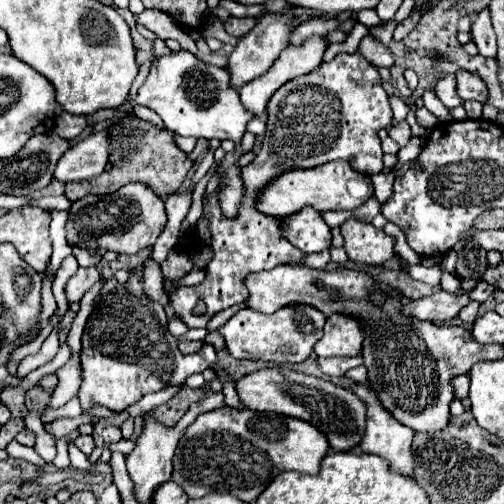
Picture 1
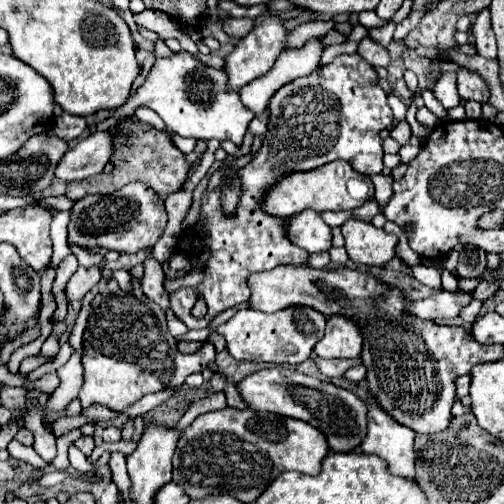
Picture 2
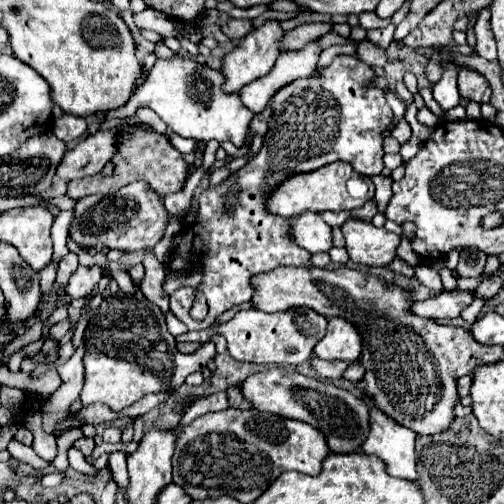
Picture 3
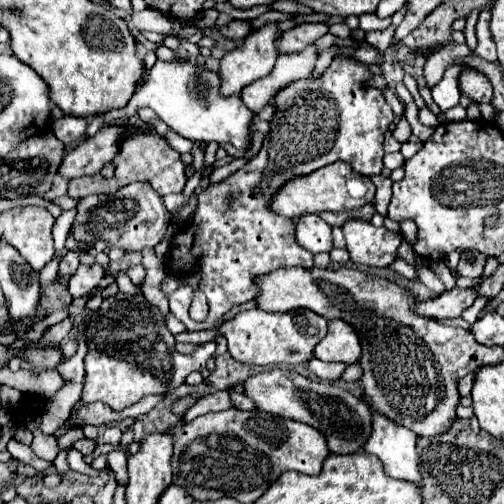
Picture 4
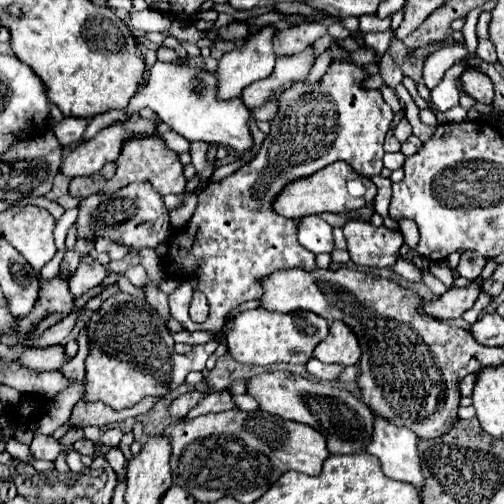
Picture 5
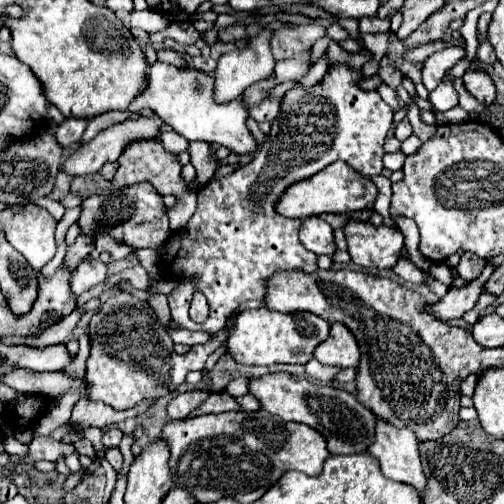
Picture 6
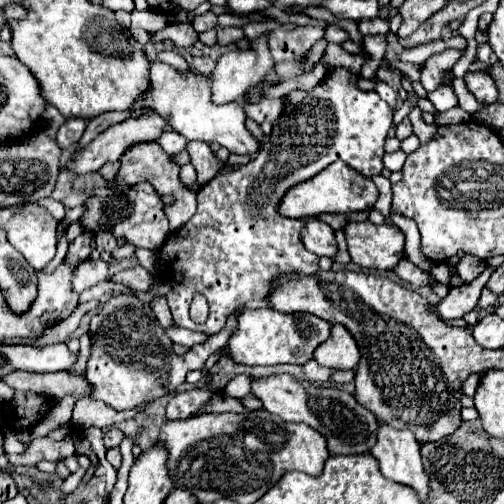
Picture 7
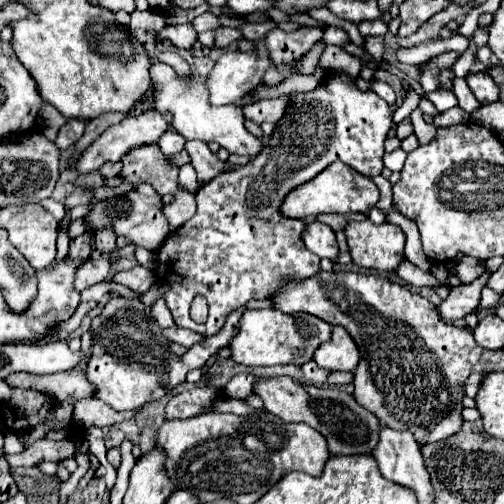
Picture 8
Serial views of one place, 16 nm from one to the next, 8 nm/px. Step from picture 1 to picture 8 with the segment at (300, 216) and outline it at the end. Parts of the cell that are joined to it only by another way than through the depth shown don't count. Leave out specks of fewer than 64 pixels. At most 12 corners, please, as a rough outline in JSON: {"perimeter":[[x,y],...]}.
{"perimeter":[[318,220],[306,222],[304,246],[336,262],[334,230]]}

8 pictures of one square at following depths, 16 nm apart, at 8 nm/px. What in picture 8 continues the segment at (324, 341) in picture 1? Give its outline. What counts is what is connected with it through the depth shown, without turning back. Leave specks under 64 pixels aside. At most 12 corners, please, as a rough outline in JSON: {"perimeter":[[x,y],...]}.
{"perimeter":[[332,326],[314,360],[328,370],[354,370],[356,342],[342,326]]}

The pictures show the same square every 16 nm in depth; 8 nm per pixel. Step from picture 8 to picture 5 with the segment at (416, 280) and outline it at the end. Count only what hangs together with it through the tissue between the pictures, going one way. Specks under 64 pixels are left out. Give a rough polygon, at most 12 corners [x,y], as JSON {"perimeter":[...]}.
{"perimeter":[[404,258],[392,264],[392,270],[410,282],[420,282],[420,272]]}

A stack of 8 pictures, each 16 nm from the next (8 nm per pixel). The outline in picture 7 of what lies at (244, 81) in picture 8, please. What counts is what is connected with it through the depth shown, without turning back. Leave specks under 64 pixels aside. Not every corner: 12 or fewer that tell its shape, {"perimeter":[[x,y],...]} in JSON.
{"perimeter":[[268,32],[248,50],[222,54],[214,104],[242,100],[274,68]]}

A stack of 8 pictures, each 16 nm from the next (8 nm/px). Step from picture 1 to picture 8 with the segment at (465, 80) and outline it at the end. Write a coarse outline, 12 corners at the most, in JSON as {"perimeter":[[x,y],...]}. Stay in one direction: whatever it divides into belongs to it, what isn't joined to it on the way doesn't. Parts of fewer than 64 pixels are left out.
{"perimeter":[[488,72],[464,80],[480,104],[496,102],[496,84]]}

